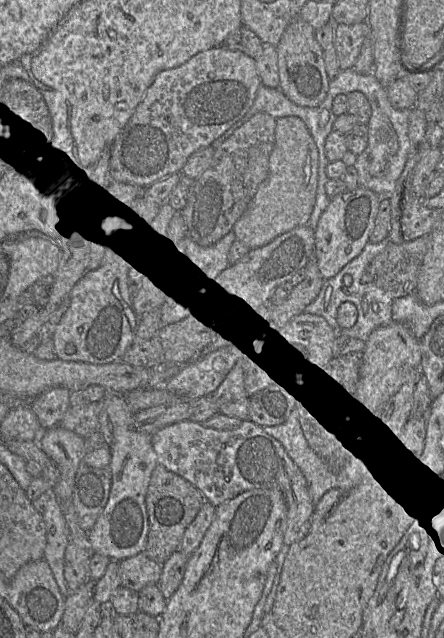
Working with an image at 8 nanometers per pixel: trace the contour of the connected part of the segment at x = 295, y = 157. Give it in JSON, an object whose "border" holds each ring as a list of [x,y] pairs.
{"border":[[[296,116],[276,119],[275,144],[269,156],[268,175],[259,185],[232,232],[249,249],[262,247],[277,236],[308,224],[315,204],[318,150],[305,123]]]}

